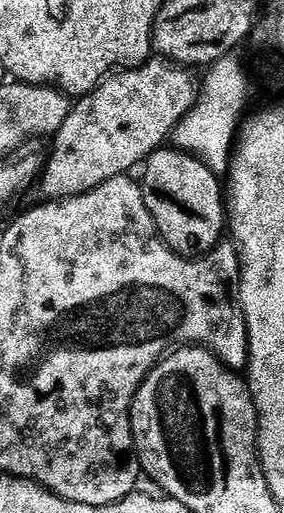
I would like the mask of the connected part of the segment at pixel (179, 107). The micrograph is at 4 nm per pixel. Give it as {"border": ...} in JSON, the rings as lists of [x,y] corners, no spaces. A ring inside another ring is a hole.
{"border":[[[149,59],[142,65],[125,68],[123,71],[117,72],[115,75],[109,75],[92,90],[90,96],[85,95],[73,104],[70,115],[66,119],[66,123],[62,123],[62,127],[54,134],[54,142],[56,141],[56,150],[49,157],[46,157],[46,164],[42,169],[42,181],[44,177],[44,197],[48,199],[63,199],[66,197],[76,197],[79,193],[88,193],[91,189],[97,189],[102,183],[106,183],[110,179],[121,175],[131,174],[132,168],[136,164],[147,162],[149,155],[156,152],[171,138],[172,130],[176,128],[177,123],[184,118],[196,104],[198,96],[198,81],[191,77],[187,68],[181,67],[167,59]]]}

